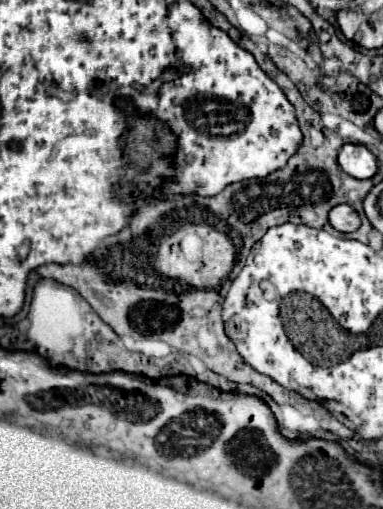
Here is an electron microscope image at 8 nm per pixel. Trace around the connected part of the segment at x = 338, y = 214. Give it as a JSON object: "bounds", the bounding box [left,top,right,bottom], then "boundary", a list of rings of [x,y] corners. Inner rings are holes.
{"bounds":[329,205,359,233],"boundary":[[[335,205],[329,211],[329,225],[341,233],[351,233],[357,231],[359,227],[359,215],[351,205]]]}

